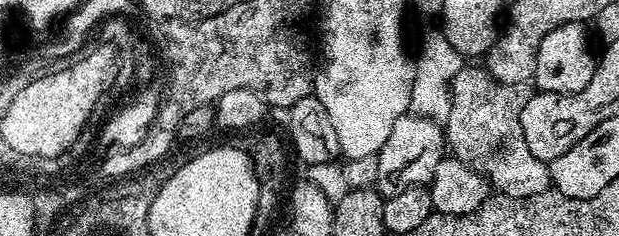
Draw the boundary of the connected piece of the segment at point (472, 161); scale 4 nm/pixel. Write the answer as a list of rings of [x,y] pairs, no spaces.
[[[463,68],[451,83],[451,112],[444,127],[448,149],[505,198],[530,198],[551,186],[548,165],[531,156],[523,140],[521,117],[530,93],[528,85],[497,82],[481,68]]]

